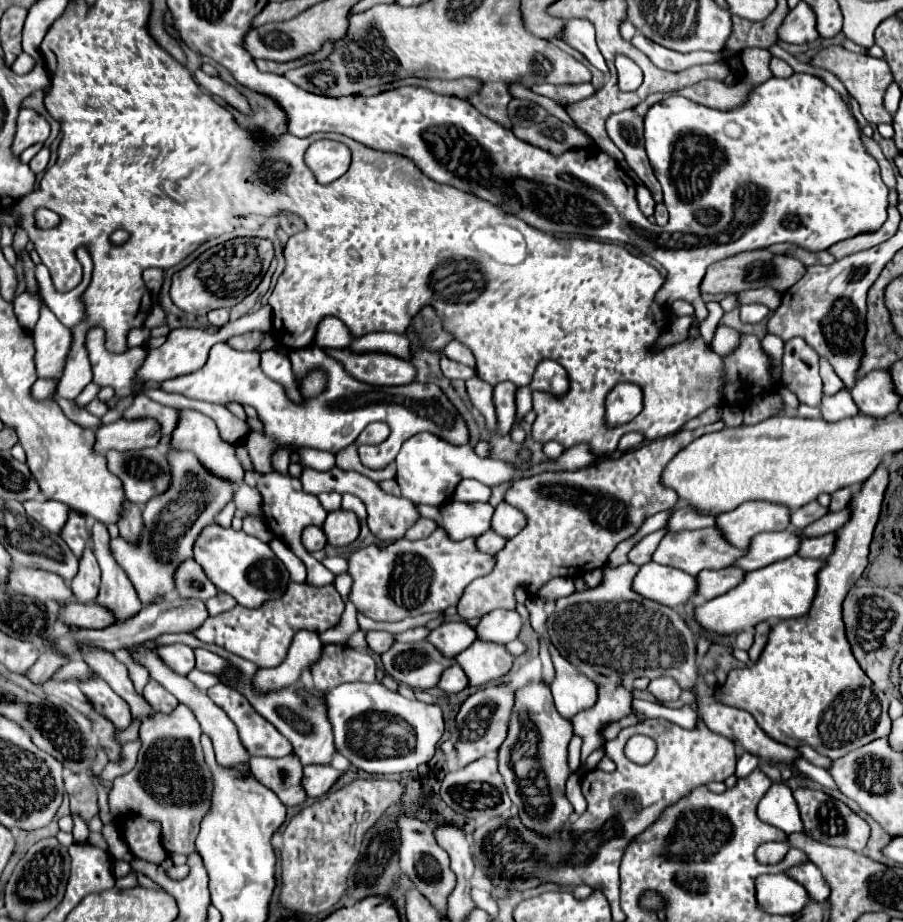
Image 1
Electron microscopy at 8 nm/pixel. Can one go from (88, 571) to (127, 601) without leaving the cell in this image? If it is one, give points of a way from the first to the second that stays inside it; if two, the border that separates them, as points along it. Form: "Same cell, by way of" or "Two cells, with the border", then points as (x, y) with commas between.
Two cells, with the border (89, 547), (90, 550), (93, 550), (98, 566), (101, 570), (101, 584), (95, 602)

